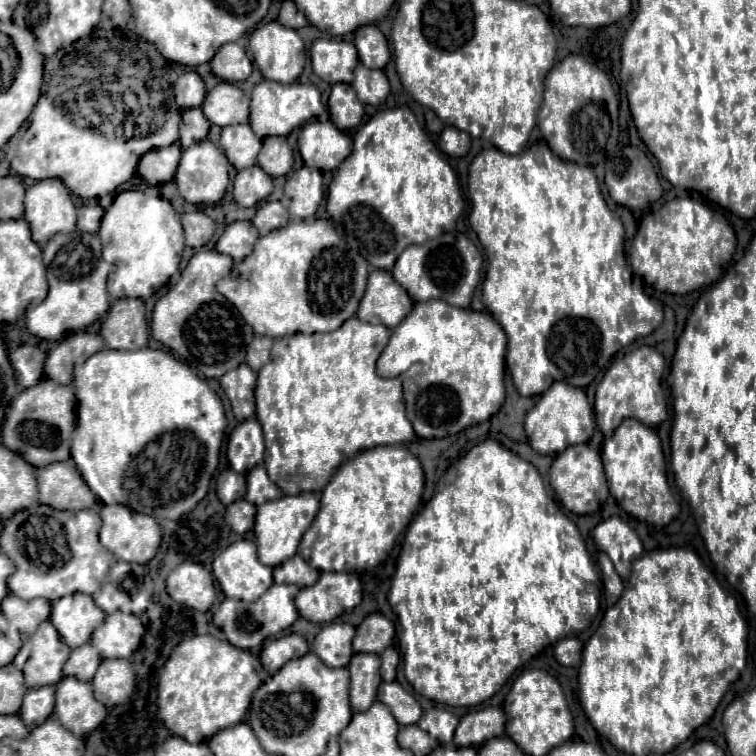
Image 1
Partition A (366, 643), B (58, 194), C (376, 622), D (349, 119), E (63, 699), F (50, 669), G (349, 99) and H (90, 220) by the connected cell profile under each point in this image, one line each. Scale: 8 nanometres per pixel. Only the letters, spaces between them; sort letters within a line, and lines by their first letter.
A C
B
D G
E
F
H

